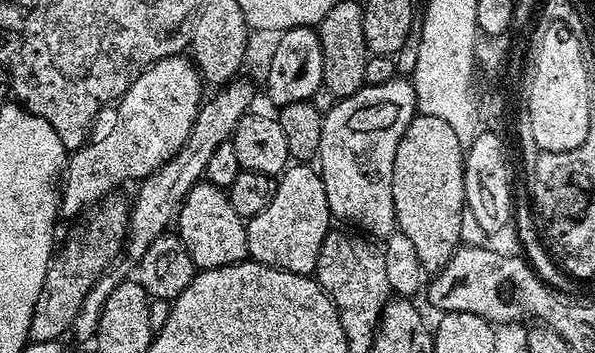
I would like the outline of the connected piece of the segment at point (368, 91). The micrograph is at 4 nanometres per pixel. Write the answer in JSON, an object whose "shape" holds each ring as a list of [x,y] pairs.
{"shape":[[[398,76],[387,80],[387,84],[362,86],[359,92],[342,98],[333,105],[331,112],[323,115],[323,136],[319,140],[319,173],[323,188],[327,192],[329,213],[341,222],[350,222],[362,235],[373,240],[382,240],[395,234],[397,217],[395,200],[391,196],[391,176],[395,168],[395,148],[407,132],[407,124],[418,113],[417,93],[408,77]]]}

